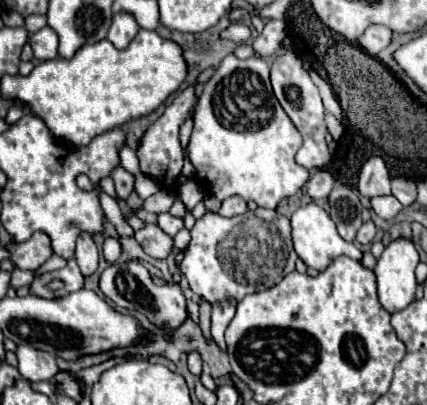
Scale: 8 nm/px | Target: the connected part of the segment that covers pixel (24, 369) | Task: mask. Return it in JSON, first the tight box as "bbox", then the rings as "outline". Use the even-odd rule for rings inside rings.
{"bbox":[16,344,56,380],"outline":[[[20,344],[16,348],[18,372],[24,380],[50,380],[56,372],[56,358],[44,350],[32,348],[28,344]]]}

